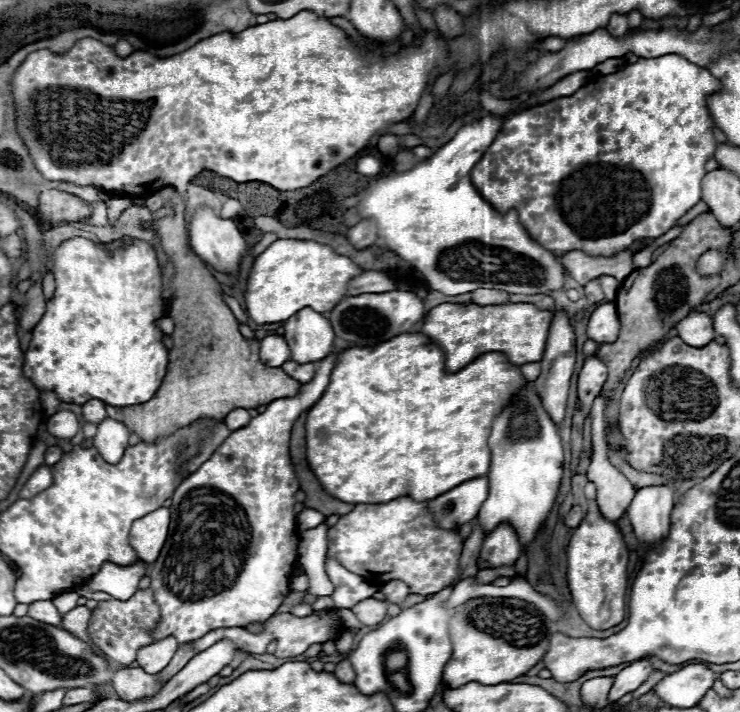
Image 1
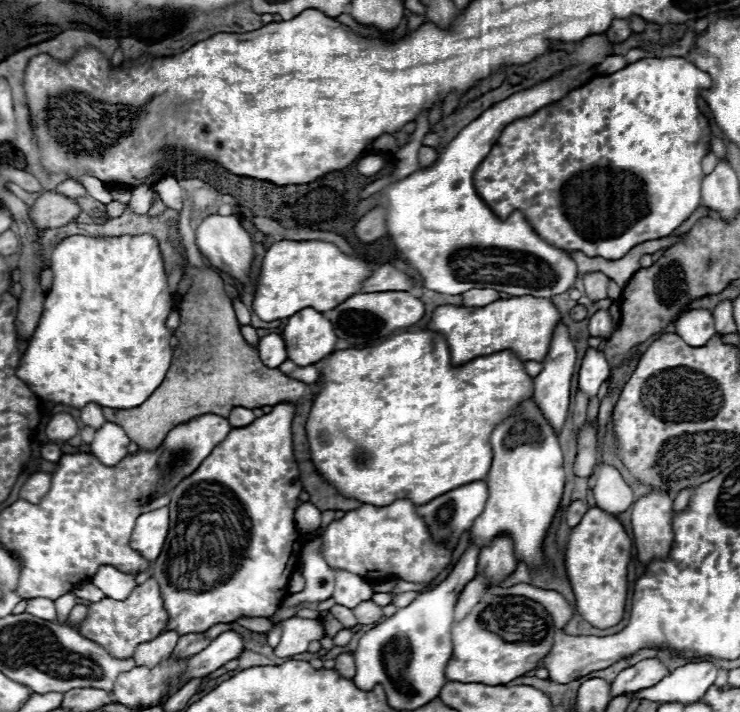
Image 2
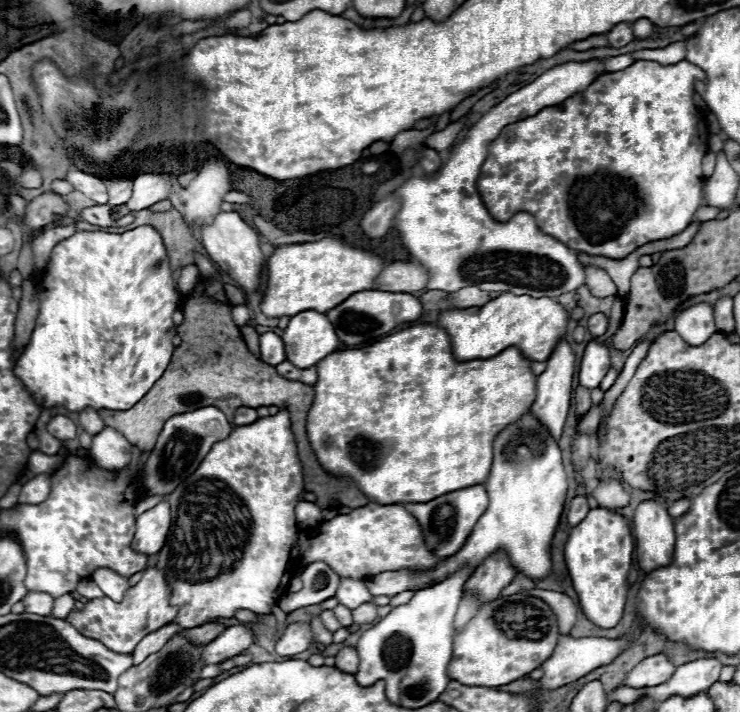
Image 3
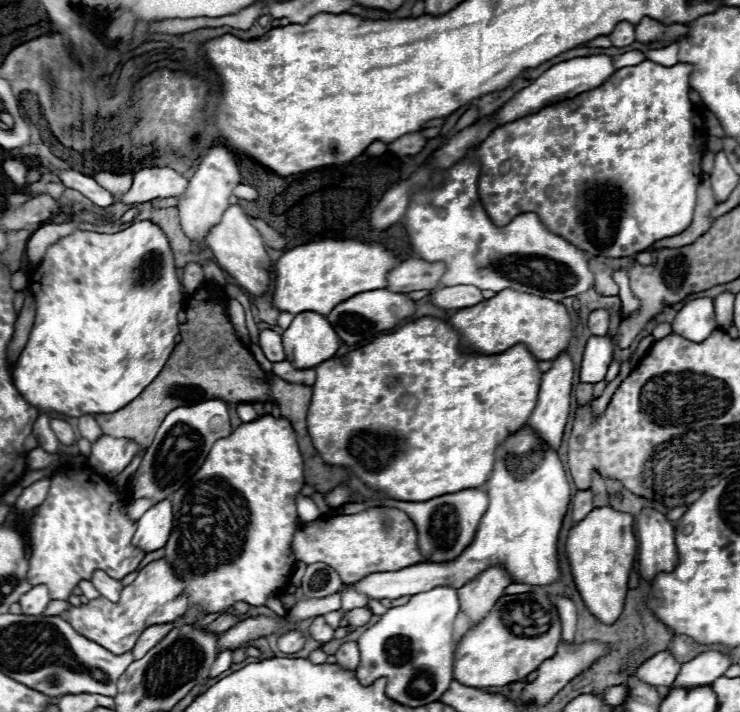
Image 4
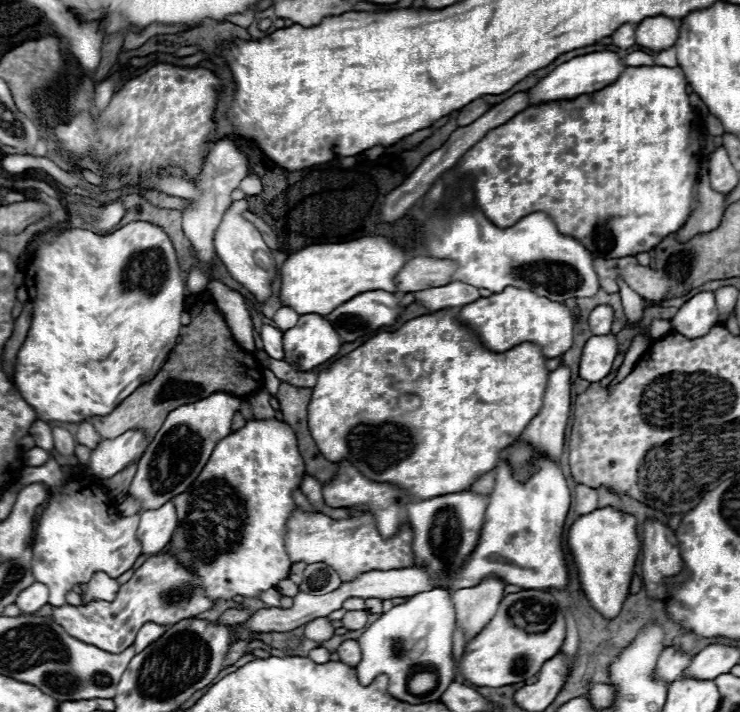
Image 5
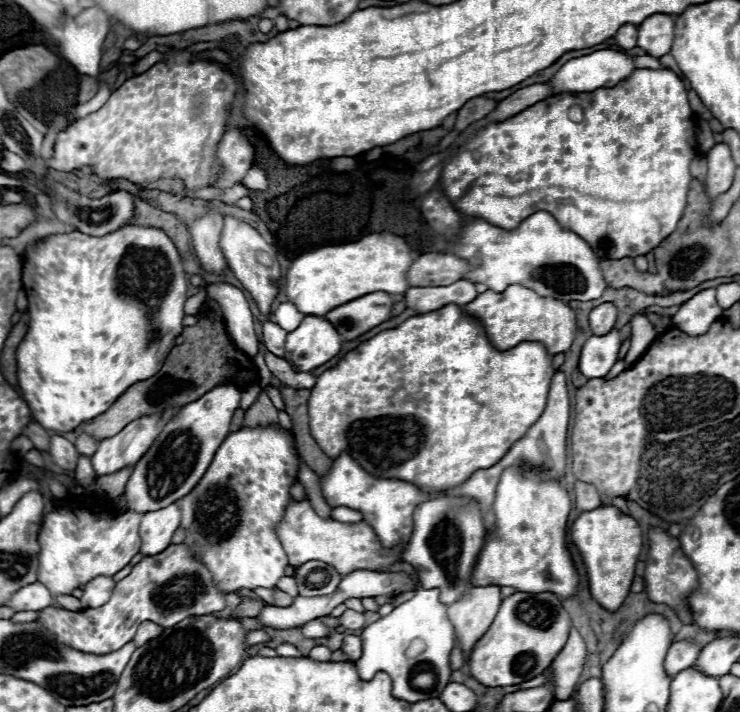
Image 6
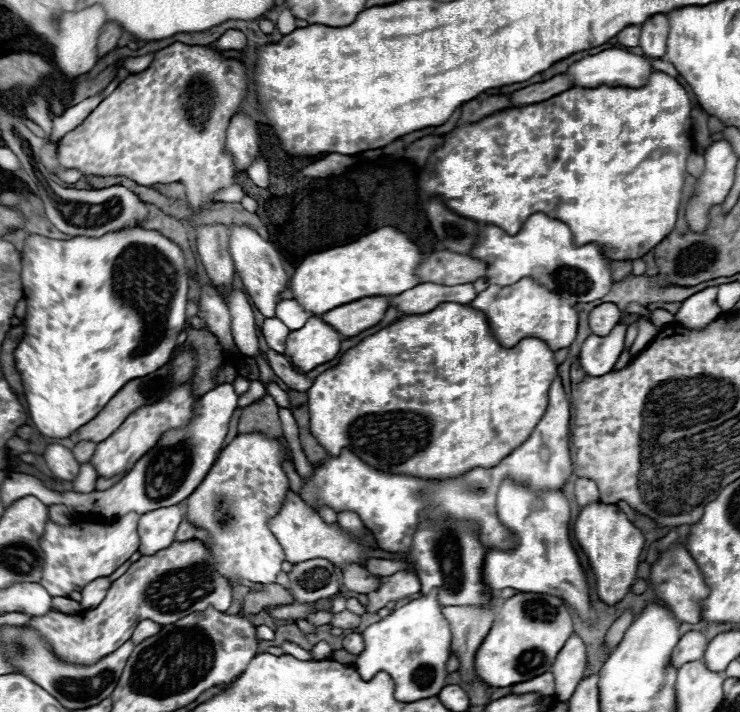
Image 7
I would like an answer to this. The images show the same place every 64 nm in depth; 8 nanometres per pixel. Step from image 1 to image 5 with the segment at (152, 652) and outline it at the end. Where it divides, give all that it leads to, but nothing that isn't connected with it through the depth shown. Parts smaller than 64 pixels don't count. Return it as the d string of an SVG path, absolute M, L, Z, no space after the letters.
M146 622L138 630L138 636L134 640L134 648L138 648L138 652L142 652L142 648L146 648L146 644L152 644L154 640L158 640L158 636L162 636L162 632L166 632L166 626L160 626L160 624L154 624L154 622Z

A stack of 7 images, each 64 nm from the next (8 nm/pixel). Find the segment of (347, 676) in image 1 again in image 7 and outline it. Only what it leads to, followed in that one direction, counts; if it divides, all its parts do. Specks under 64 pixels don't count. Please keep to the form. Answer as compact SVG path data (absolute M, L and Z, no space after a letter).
M352 632L344 638L344 650L348 650L350 654L360 654L364 650L364 640L362 640L362 634L358 632Z

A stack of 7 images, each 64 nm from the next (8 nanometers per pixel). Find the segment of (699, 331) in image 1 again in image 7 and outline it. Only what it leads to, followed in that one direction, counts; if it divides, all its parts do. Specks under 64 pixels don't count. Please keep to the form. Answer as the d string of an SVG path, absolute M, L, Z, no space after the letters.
M710 286L686 298L682 302L682 310L678 310L674 316L676 322L680 322L690 330L694 328L698 330L710 324L712 320L716 320L722 314L720 306L716 304L716 294L718 294L718 286Z

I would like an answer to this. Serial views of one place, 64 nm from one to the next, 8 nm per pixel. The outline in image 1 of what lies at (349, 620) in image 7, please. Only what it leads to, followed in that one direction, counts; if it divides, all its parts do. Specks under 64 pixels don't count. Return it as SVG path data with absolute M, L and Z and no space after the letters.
M366 598L366 600L358 602L356 606L352 606L352 612L356 614L356 618L364 626L372 626L372 624L380 624L384 620L386 608L388 608L388 602L380 602L380 600L374 600L374 598Z

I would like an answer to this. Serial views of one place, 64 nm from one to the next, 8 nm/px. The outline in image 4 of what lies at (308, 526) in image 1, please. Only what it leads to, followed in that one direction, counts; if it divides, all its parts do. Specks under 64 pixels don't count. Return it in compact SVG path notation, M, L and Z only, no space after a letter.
M302 494L296 496L296 506L298 506L298 518L302 522L312 522L312 520L316 520L320 516L318 506L310 498L306 498Z

